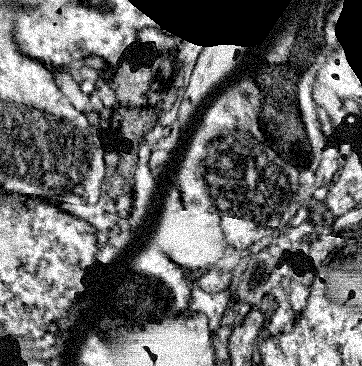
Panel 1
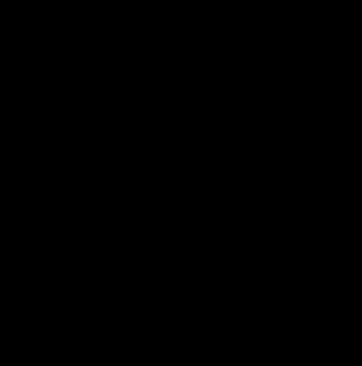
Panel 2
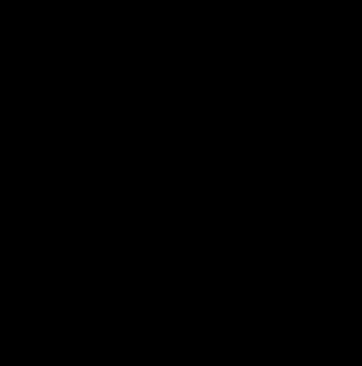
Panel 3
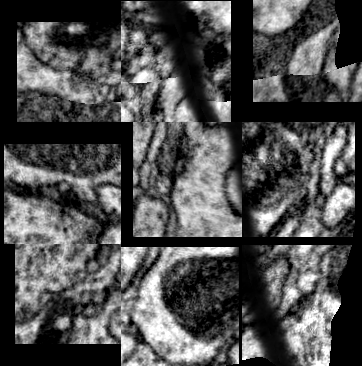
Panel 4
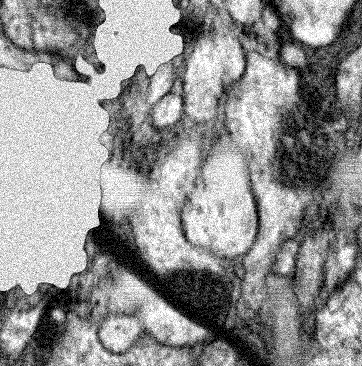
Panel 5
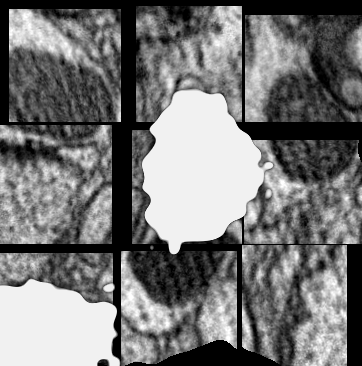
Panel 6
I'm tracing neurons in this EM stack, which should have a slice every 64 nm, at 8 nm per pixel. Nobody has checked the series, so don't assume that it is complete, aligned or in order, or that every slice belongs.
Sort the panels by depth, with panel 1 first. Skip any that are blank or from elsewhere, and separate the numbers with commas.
1, 6, 4, 5

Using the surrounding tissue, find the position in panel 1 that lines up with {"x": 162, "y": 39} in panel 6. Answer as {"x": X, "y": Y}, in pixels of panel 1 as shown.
{"x": 142, "y": 105}

